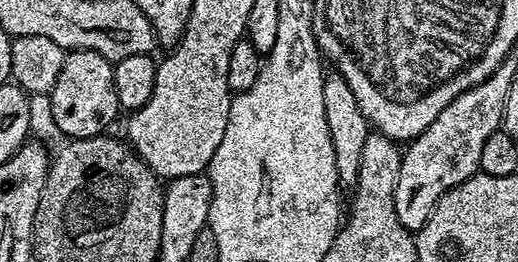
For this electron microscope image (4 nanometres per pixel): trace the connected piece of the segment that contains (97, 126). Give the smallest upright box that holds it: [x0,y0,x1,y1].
[50,50,121,140]

